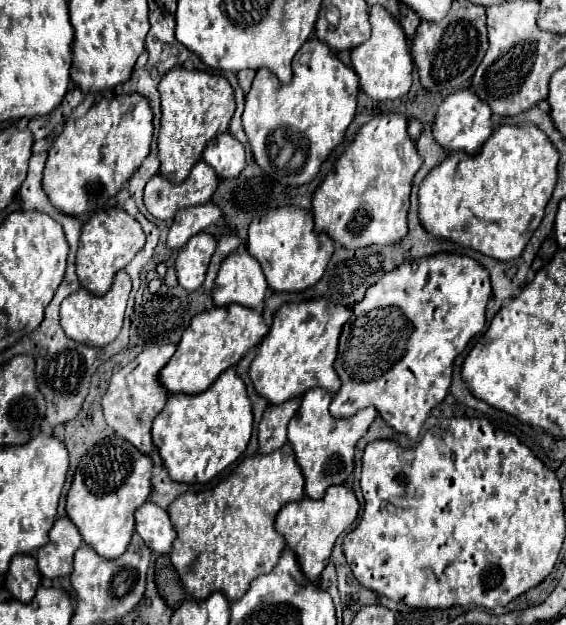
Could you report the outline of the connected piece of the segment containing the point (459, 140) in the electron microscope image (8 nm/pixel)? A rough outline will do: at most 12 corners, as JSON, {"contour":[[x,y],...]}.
{"contour":[[473,91],[449,95],[433,121],[447,151],[477,153],[493,131]]}

